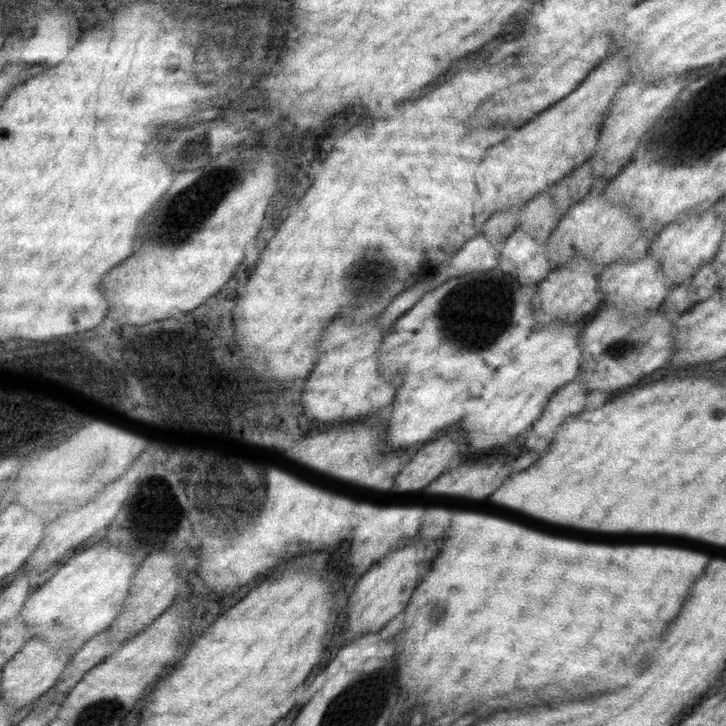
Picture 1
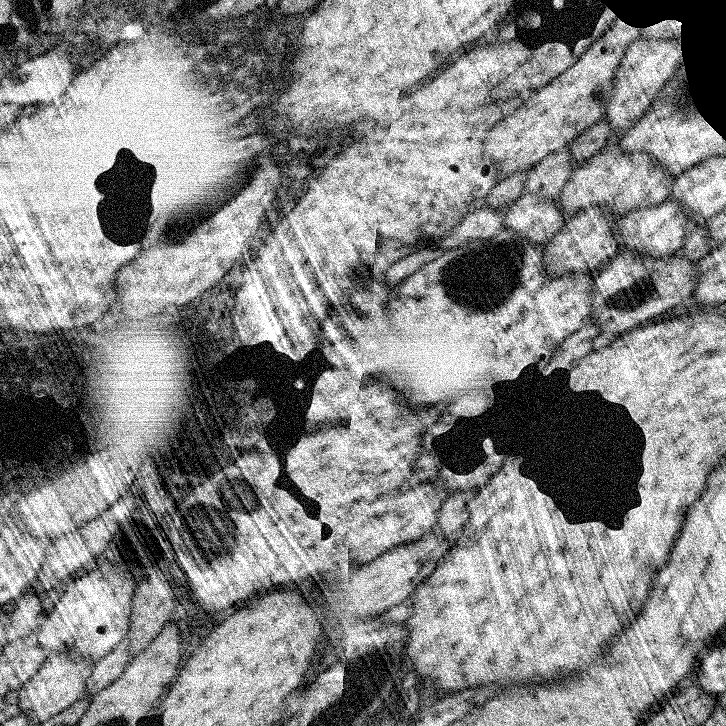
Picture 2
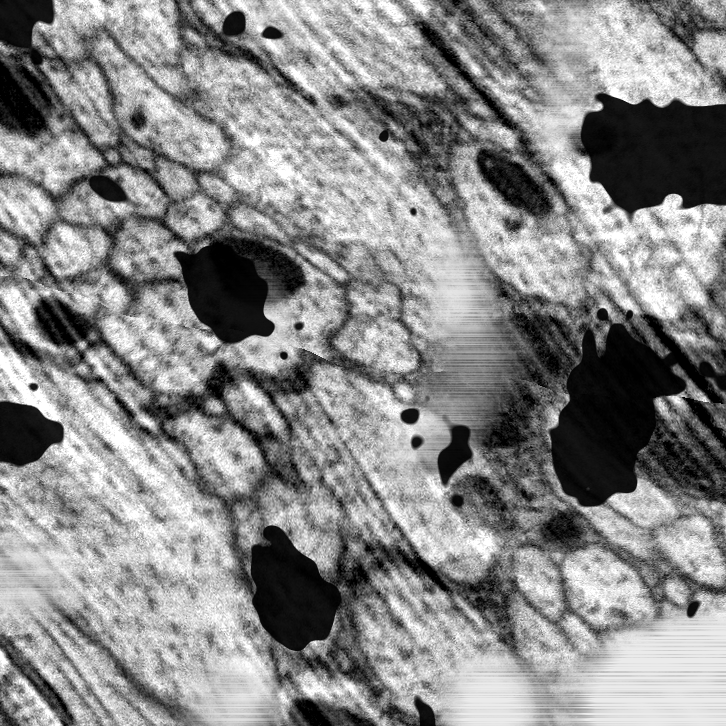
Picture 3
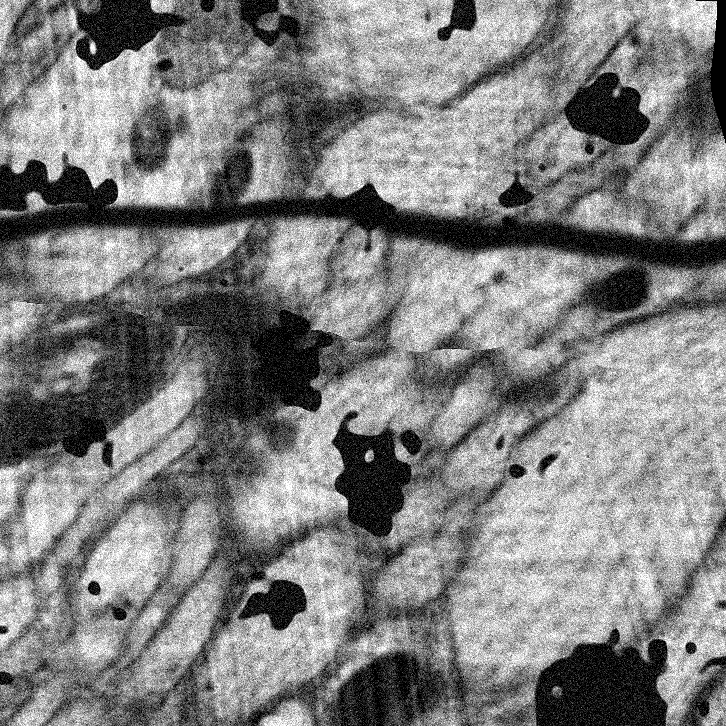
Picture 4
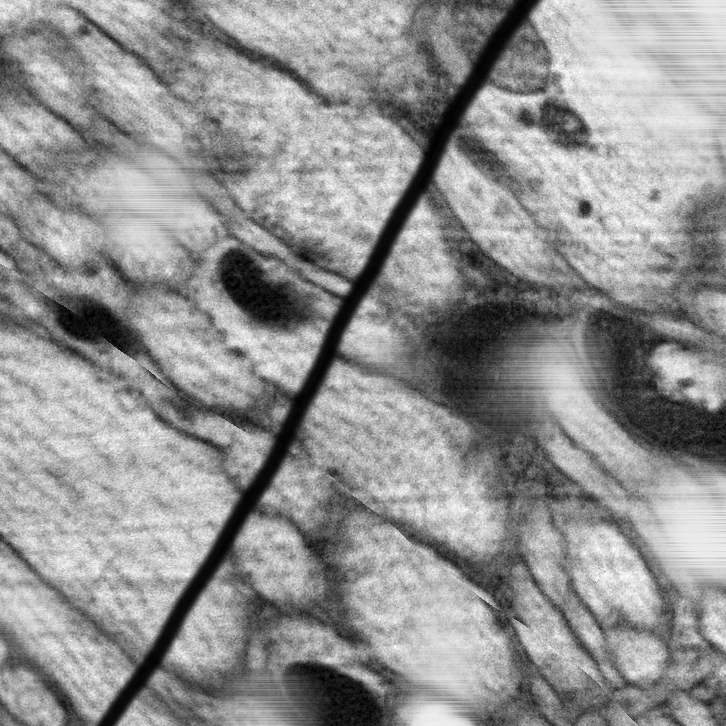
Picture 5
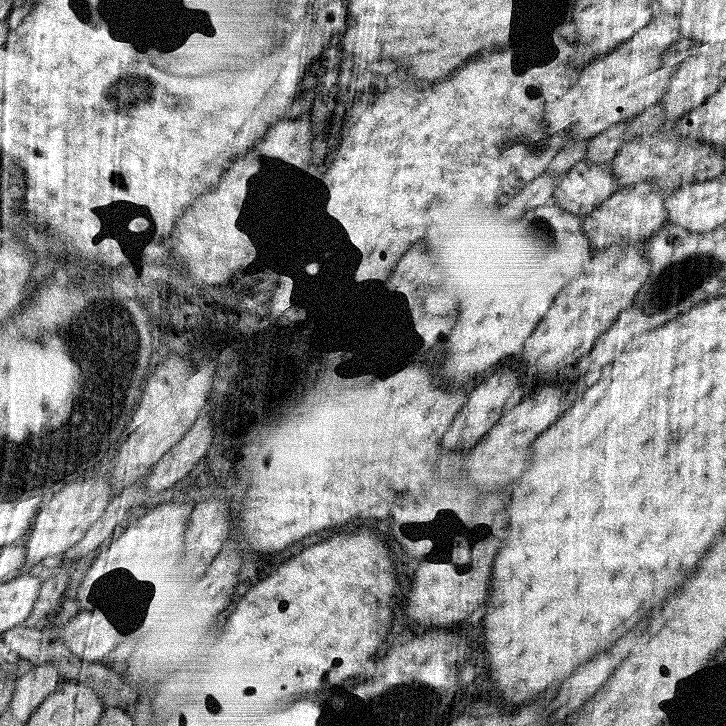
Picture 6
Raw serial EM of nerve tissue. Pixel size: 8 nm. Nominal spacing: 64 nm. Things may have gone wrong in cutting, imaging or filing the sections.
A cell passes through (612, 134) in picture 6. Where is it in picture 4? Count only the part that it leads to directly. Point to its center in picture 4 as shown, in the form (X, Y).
(555, 200)

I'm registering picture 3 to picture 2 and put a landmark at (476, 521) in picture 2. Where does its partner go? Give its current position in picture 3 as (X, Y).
(233, 553)

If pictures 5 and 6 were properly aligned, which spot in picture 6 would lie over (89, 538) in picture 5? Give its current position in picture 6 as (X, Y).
(649, 515)

